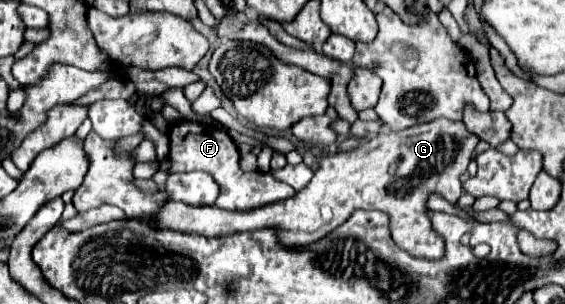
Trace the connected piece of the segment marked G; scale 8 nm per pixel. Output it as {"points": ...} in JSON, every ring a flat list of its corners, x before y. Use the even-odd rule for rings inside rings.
{"points":[[440,118,436,122,418,124,400,132,378,134,350,152,332,152,322,156,306,190,298,192,286,202,276,202,274,206,262,206,258,210,238,214,216,206,186,206,170,200,160,206,158,216,138,220,154,228,200,234,206,238,274,228,282,246,300,248,326,238,332,230,344,224,356,208,382,210,390,216,390,234,398,248,406,250,414,258,436,262,444,258,444,238,430,224,428,198,430,194,440,194,448,202,458,200,462,194,460,176,468,170,478,142,480,138,468,132,462,122],[392,164,396,164,394,174,390,174]]}

